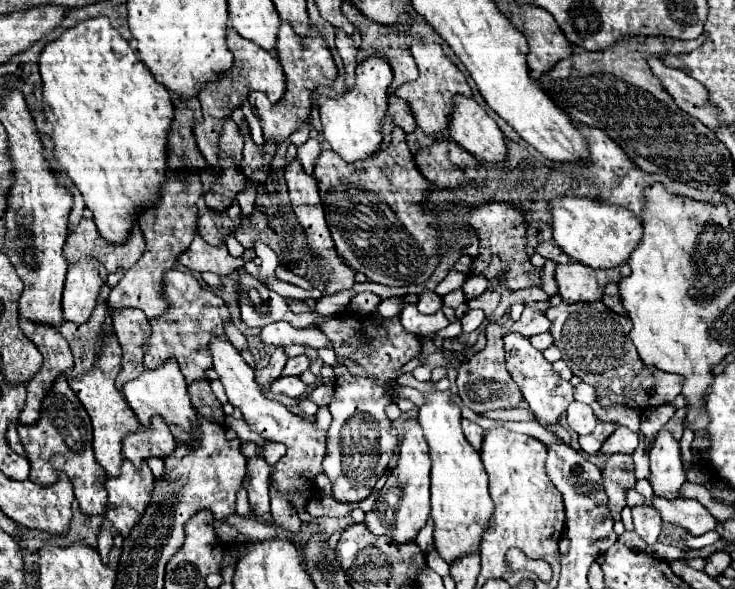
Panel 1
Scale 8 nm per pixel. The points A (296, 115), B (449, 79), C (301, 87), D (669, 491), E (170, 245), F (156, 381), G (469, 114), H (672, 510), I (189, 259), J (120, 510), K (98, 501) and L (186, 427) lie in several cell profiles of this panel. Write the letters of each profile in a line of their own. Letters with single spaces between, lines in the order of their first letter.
A C
B
D
E
F L
G
H
I
J
K

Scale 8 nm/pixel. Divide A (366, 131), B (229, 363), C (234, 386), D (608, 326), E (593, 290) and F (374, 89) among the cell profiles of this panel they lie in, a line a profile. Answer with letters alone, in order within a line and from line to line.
A F
B C
D
E

